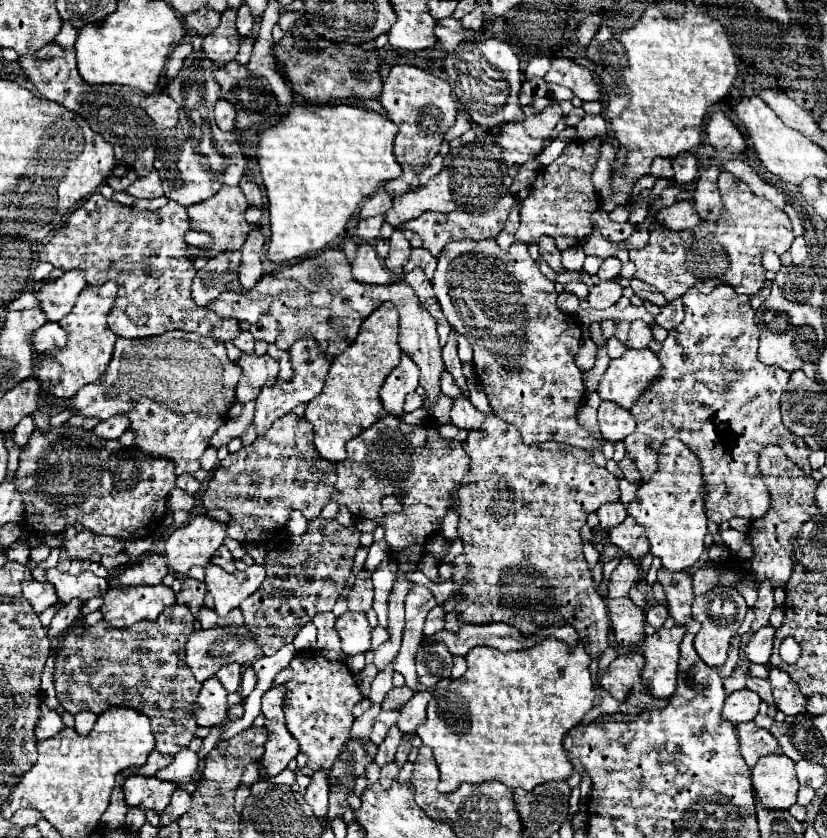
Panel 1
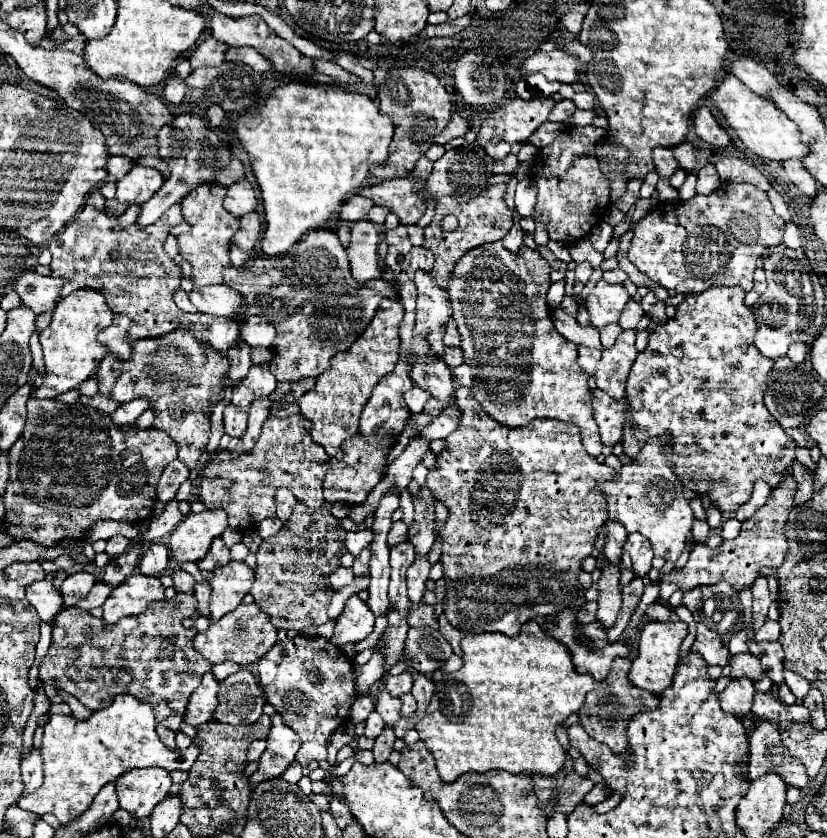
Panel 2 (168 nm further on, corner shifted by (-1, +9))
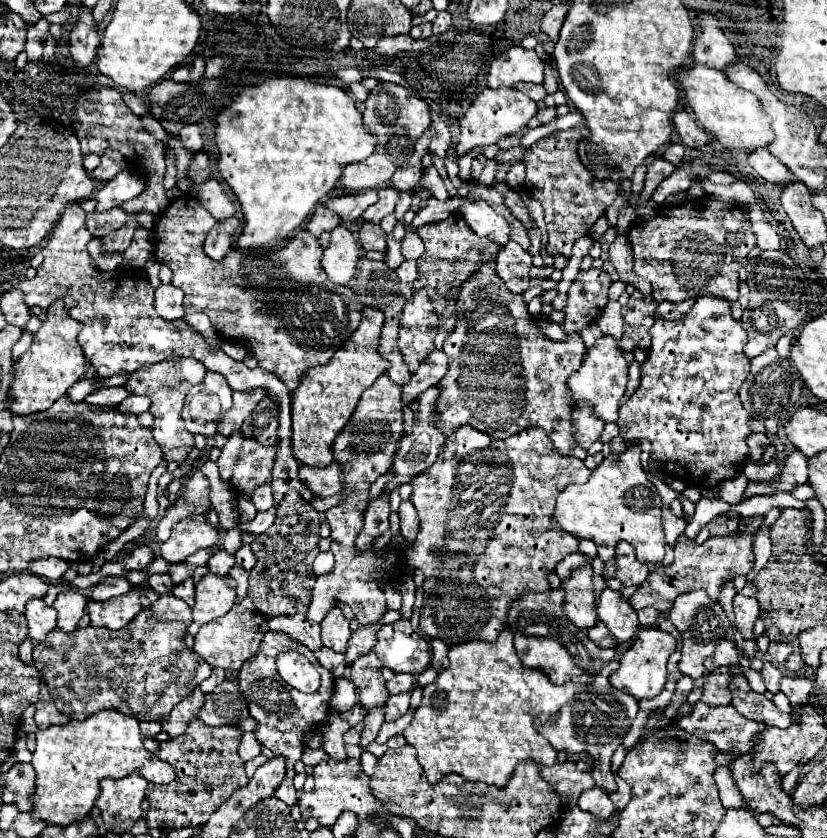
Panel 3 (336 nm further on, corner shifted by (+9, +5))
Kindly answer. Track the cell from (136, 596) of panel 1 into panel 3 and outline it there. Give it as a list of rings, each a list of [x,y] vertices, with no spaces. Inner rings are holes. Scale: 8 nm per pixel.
[[[140,591],[124,593],[122,597],[114,597],[106,601],[88,601],[86,611],[92,627],[106,627],[114,631],[122,629],[134,615],[142,611]]]

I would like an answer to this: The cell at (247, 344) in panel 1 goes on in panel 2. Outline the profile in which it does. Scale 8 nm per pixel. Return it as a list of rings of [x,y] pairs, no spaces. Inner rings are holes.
[[[240,339],[230,351],[230,373],[228,373],[228,383],[224,383],[224,387],[232,387],[232,385],[238,385],[240,379],[244,379],[244,375],[248,373],[250,365],[252,365],[252,347]]]

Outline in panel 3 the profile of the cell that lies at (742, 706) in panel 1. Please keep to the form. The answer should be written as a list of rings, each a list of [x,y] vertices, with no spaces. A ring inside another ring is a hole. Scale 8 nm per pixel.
[[[718,667],[714,671],[706,673],[706,683],[702,687],[702,701],[710,707],[718,705],[730,705],[730,669],[728,667]]]

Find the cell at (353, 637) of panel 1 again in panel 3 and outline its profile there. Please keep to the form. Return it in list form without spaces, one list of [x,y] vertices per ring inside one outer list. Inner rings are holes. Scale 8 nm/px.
[[[338,607],[330,609],[330,613],[324,617],[324,621],[320,625],[322,625],[322,645],[330,647],[336,653],[344,653],[352,631],[350,631],[348,621],[344,619],[342,611]]]

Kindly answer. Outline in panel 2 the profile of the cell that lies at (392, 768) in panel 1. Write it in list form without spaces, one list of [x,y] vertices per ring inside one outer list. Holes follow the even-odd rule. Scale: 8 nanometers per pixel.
[[[388,727],[376,737],[376,741],[374,741],[374,749],[372,749],[376,763],[384,763],[384,761],[388,761],[390,753],[394,751],[394,741],[396,741],[396,737],[394,737],[392,729],[388,729]]]

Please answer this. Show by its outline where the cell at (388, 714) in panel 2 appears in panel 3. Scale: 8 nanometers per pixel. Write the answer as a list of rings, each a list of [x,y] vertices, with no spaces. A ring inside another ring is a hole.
[[[374,653],[360,657],[352,665],[352,683],[358,689],[358,699],[364,709],[372,709],[374,705],[384,707],[384,703],[390,695],[386,689],[382,671],[380,671],[382,667],[384,667],[382,661],[378,661],[378,657],[374,657]]]

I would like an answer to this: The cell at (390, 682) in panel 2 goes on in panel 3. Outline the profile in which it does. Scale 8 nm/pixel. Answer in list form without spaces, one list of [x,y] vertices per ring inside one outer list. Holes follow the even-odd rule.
[[[396,673],[396,675],[388,681],[386,687],[388,687],[390,695],[412,691],[412,689],[414,689],[414,675],[410,675],[410,673]]]

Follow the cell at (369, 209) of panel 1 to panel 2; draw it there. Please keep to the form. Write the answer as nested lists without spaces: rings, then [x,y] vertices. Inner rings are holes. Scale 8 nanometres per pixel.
[[[352,195],[348,201],[344,201],[344,205],[340,207],[338,217],[346,219],[346,221],[360,221],[366,219],[366,213],[370,211],[370,207],[374,205],[372,199],[364,197],[364,195]]]

